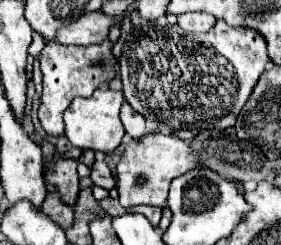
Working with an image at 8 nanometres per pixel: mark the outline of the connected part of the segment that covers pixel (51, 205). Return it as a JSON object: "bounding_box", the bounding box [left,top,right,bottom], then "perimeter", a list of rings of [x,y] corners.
{"bounding_box":[42,192,74,228],"perimeter":[[[50,192],[46,202],[42,204],[44,212],[48,212],[48,216],[52,216],[52,220],[56,220],[56,224],[60,224],[60,228],[70,228],[74,224],[74,212],[72,208],[68,208],[64,202],[60,202],[56,192]]]}

